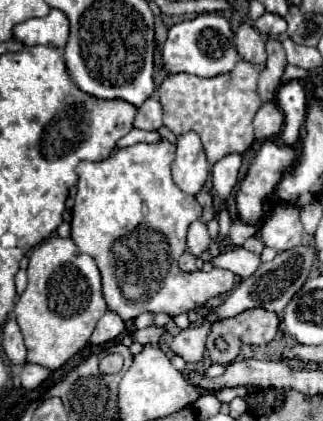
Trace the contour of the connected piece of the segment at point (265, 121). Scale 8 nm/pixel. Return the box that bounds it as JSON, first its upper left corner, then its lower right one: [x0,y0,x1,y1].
[253,101,283,141]

